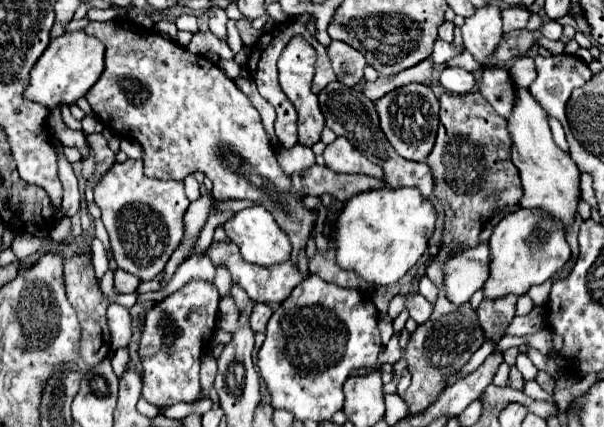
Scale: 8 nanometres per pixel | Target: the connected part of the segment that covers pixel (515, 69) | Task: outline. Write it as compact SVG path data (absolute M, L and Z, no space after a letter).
M520 56L514 60L512 68L510 68L510 76L514 80L516 86L524 86L528 88L534 78L536 78L536 68L534 68L534 60L532 56Z

